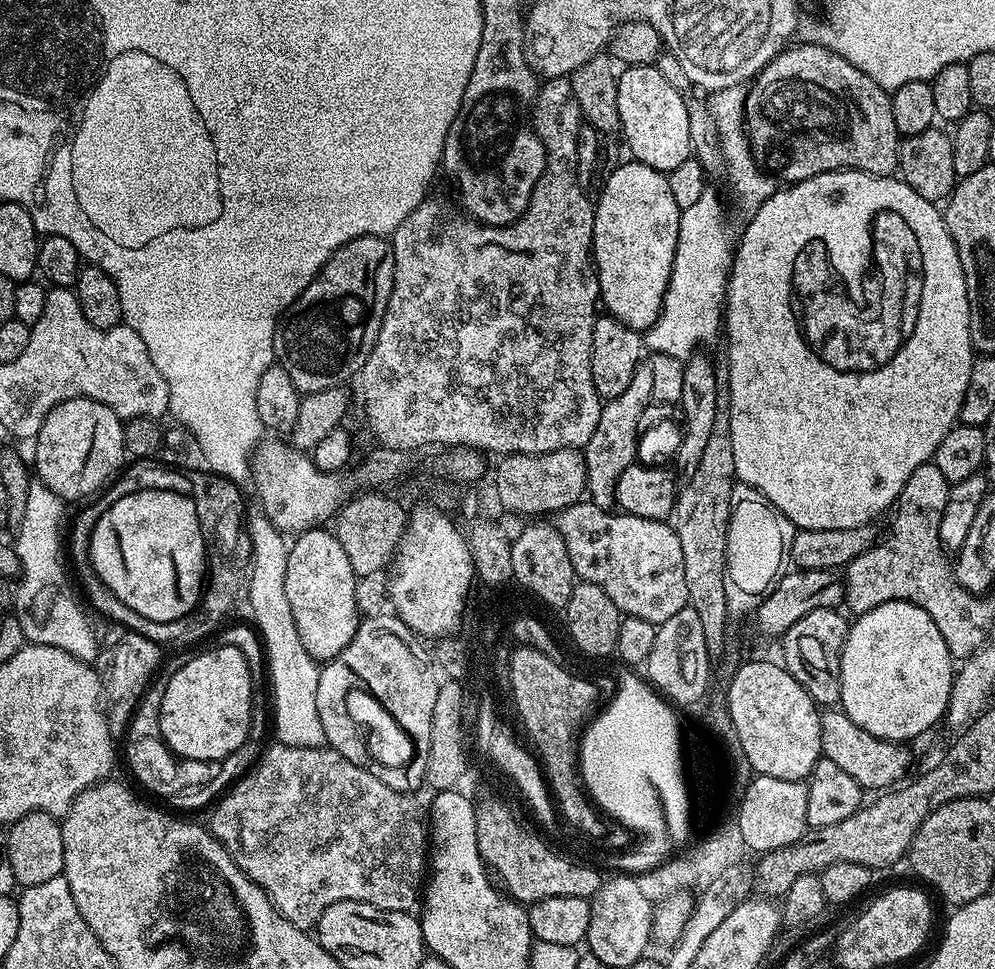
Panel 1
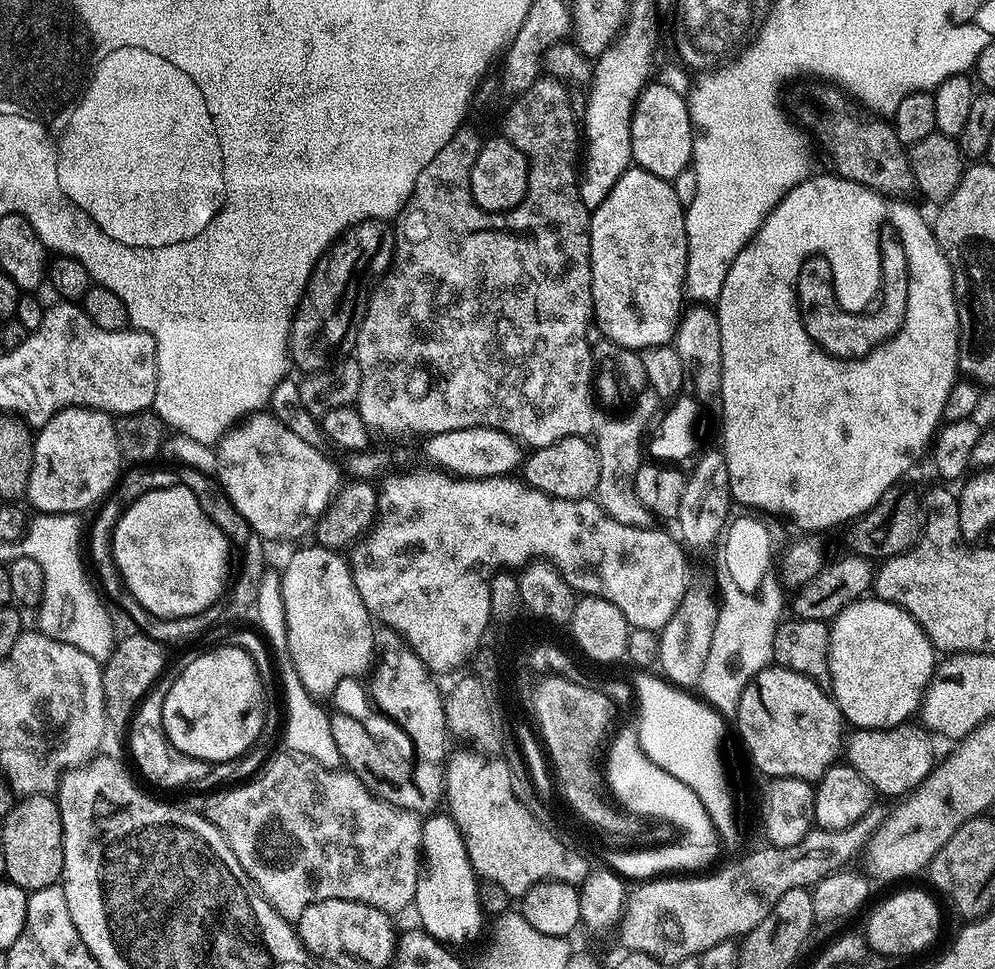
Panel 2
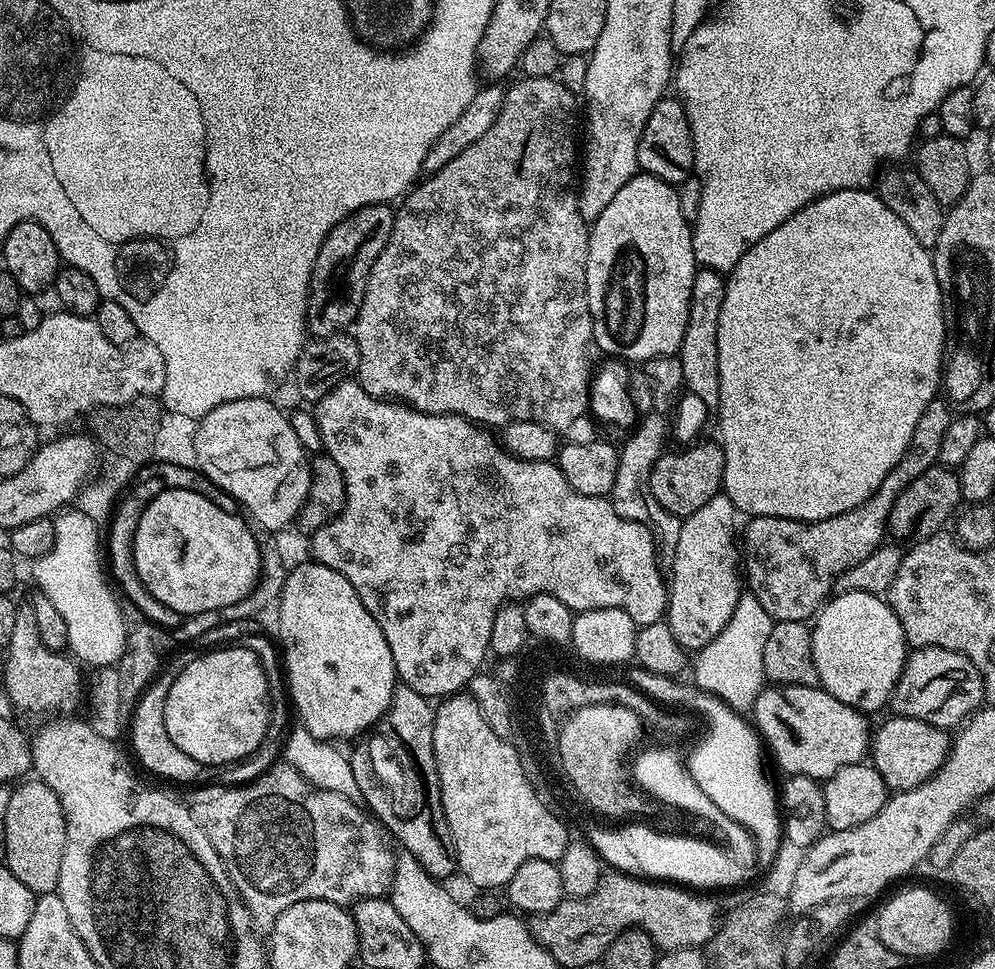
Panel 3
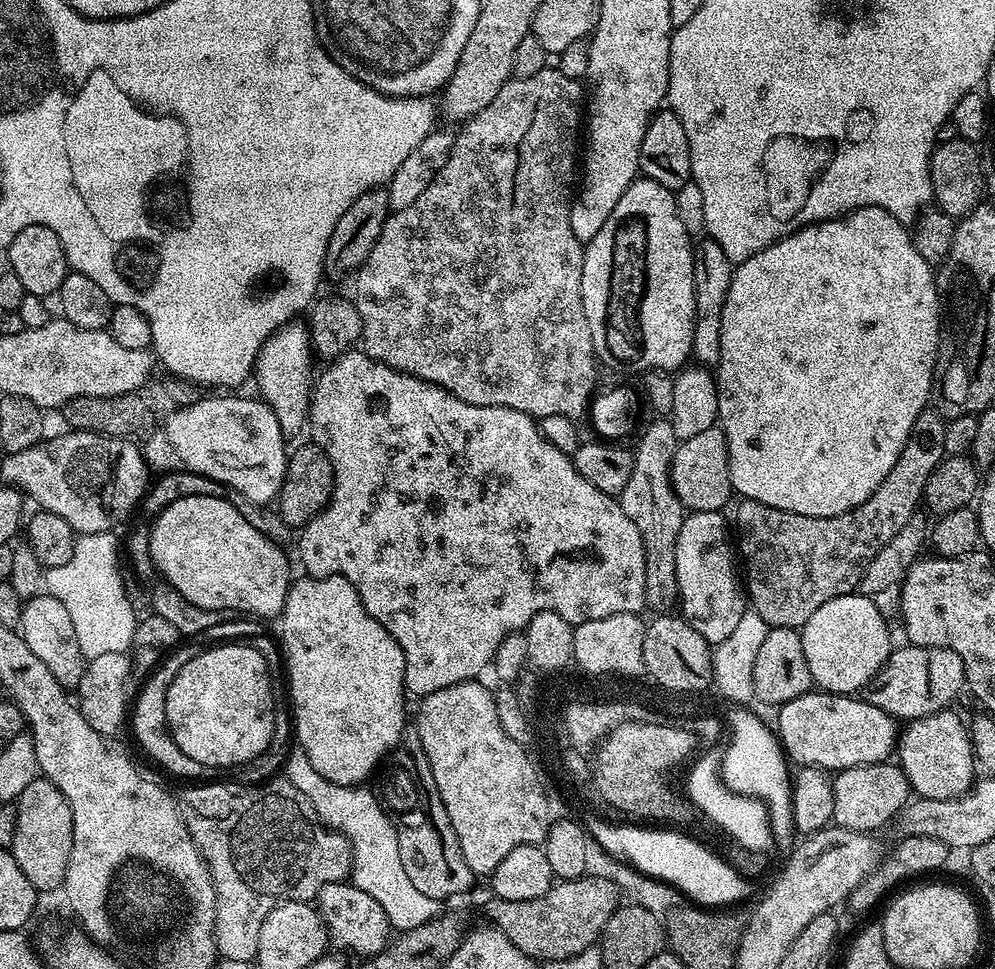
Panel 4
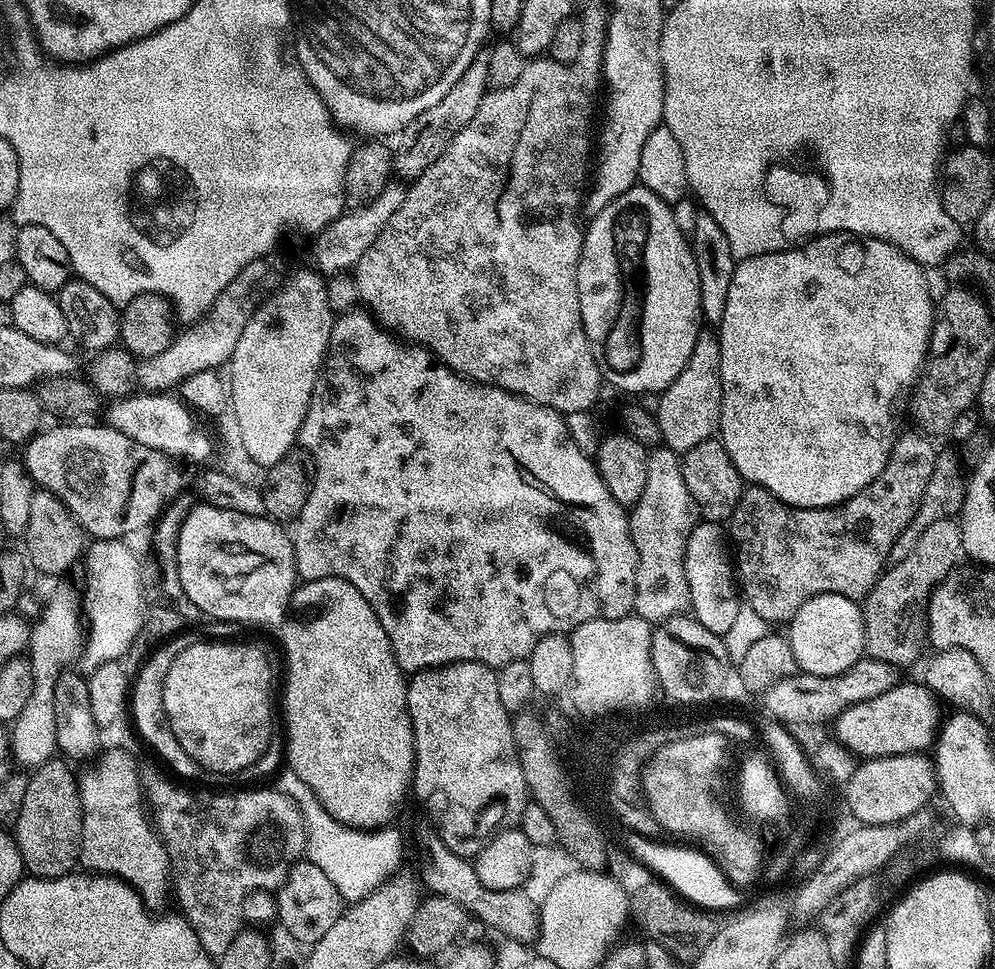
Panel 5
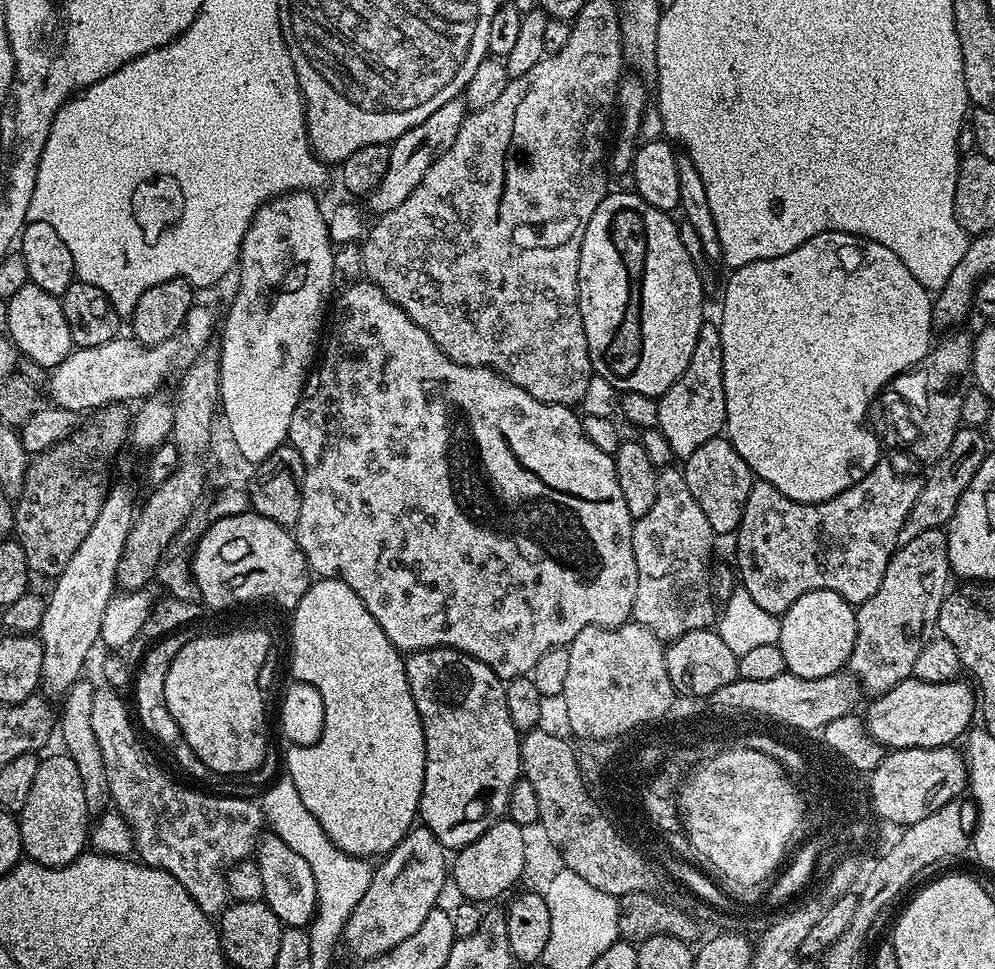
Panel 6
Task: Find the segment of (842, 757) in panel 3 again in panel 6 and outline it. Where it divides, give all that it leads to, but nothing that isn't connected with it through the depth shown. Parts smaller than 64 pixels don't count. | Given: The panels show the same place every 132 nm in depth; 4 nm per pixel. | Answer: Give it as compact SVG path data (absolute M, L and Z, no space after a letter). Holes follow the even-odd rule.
M909 678L879 693L862 719L868 733L885 749L946 748L955 745L956 739L960 735L961 739L973 727L972 715L975 717L978 712L978 696L969 684L964 678L937 684Z

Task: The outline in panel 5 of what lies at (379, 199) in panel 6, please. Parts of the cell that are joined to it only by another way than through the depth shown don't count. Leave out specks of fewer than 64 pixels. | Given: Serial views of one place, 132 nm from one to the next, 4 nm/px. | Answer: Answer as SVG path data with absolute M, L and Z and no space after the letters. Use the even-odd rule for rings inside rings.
M477 54L470 66L466 66L462 78L458 78L458 82L454 82L450 90L446 90L442 102L438 102L438 106L430 106L430 110L422 110L422 114L418 114L418 118L411 120L403 132L399 133L397 140L400 141L394 144L395 171L399 175L401 172L402 175L408 176L407 178L415 178L422 175L434 162L438 162L446 146L450 146L450 142L464 129L466 122L474 118L482 98L489 91L488 56Z

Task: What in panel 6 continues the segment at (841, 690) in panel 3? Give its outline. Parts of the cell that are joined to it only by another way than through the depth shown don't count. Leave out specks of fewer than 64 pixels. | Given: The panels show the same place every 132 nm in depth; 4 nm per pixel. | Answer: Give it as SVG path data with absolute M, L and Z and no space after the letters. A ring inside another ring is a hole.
M830 590L802 594L780 617L780 649L788 671L802 678L822 678L841 671L854 650L856 608Z

